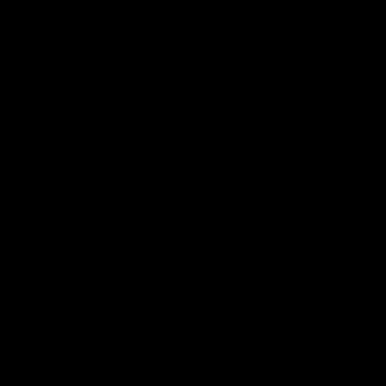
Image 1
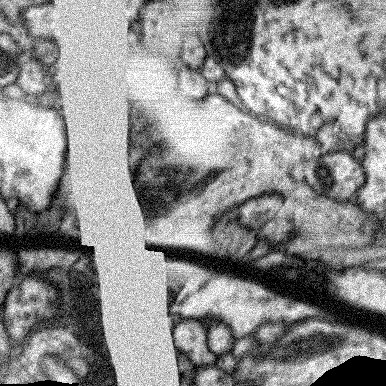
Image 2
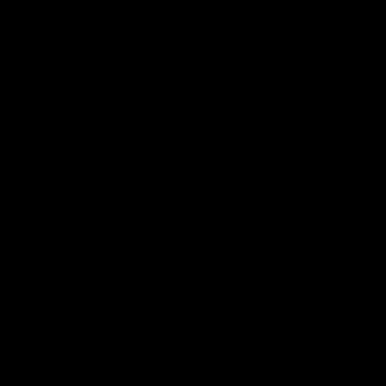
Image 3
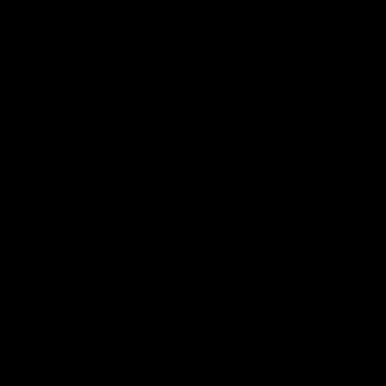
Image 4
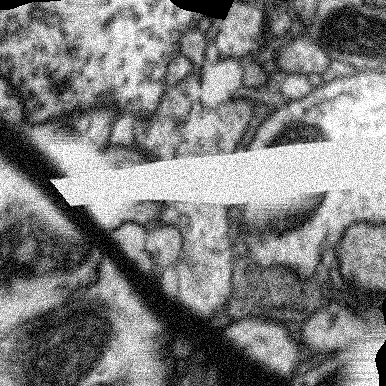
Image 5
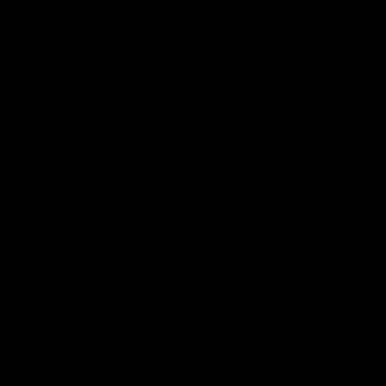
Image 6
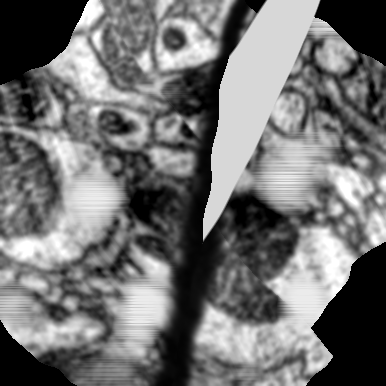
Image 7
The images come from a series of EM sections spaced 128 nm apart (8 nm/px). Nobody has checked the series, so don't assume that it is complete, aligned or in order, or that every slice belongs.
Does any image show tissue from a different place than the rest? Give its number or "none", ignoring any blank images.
none

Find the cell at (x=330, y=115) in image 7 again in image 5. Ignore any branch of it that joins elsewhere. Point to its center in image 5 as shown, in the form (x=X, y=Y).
(x=279, y=20)

